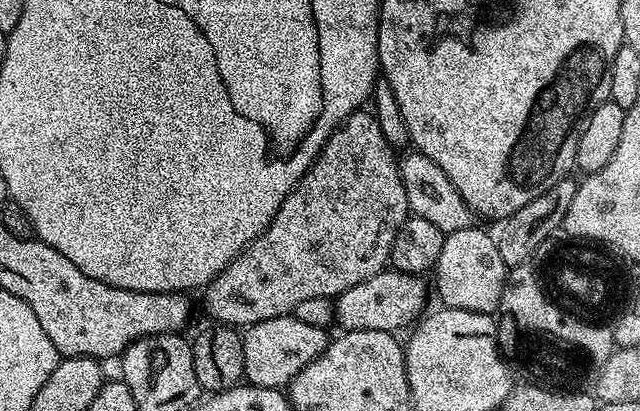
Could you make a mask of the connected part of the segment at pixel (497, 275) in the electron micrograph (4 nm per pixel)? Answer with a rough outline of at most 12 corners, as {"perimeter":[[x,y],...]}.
{"perimeter":[[480,225],[446,235],[435,268],[446,307],[493,315],[507,268]]}

